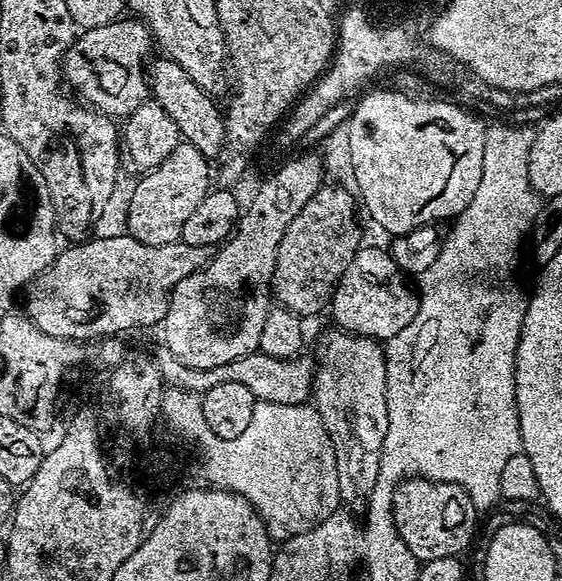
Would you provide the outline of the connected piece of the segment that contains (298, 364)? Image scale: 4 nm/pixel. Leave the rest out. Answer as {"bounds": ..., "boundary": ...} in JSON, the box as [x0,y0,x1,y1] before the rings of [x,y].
{"bounds":[158,347,313,405],"boundary":[[[166,347],[161,348],[158,356],[160,375],[165,386],[174,389],[185,389],[191,393],[203,395],[210,387],[218,387],[218,383],[242,383],[256,396],[257,401],[266,403],[282,403],[283,405],[303,405],[312,395],[313,362],[304,355],[294,357],[275,357],[259,351],[250,355],[242,355],[242,359],[230,359],[230,363],[222,363],[222,367],[186,367],[186,363],[178,360]]]}

